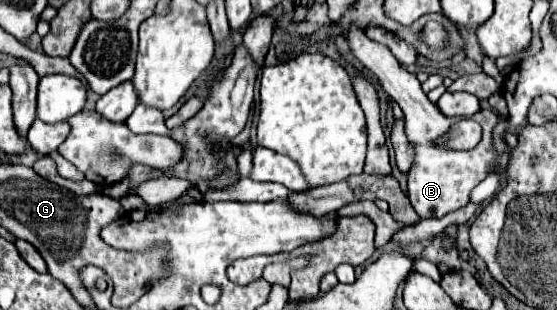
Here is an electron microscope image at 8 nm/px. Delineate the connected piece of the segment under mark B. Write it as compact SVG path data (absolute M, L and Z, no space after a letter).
M355 26L349 28L347 42L349 42L355 58L379 78L379 82L387 90L387 94L405 112L405 134L415 144L415 152L417 152L415 166L409 172L409 192L407 192L415 212L421 218L441 218L447 212L467 206L471 190L487 176L487 166L493 160L497 160L497 154L493 150L493 140L491 140L493 126L497 124L497 114L493 110L479 110L477 114L473 114L473 120L477 120L483 128L483 138L473 150L453 152L453 150L439 148L439 146L435 146L433 140L441 138L449 130L449 126L453 124L453 118L445 118L445 114L441 114L441 110L437 110L437 104L433 104L427 98L427 94L423 94L421 82L397 62L397 58L391 54L389 48L385 48L379 42L369 40L365 36L365 32Z

